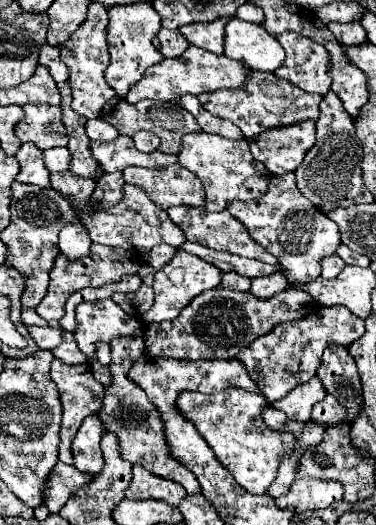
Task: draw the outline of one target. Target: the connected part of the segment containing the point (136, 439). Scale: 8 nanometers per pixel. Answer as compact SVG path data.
M120 336L120 338L114 338L110 342L110 346L112 346L112 362L110 362L112 384L106 388L102 406L96 412L96 416L104 424L104 430L116 434L118 448L120 448L120 454L124 460L128 460L130 464L140 464L146 470L154 472L156 476L182 484L188 494L200 494L200 484L198 484L196 476L170 454L160 412L156 410L156 406L152 402L148 402L148 396L144 394L144 390L128 378L128 372L130 372L134 360L138 360L144 354L144 338L142 336L134 336L134 338Z

